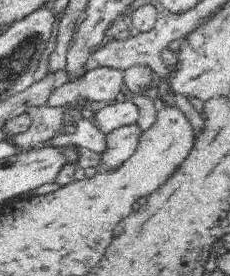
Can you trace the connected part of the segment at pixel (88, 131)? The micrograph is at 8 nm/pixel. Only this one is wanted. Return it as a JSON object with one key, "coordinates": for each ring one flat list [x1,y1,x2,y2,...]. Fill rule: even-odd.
{"coordinates":[[84,115,78,117,74,123,76,131,69,135,56,135,41,143,41,147,69,147,79,145,93,152,100,153,105,149,105,135,102,135]]}

